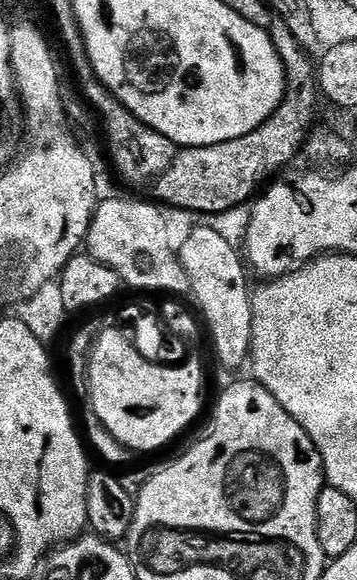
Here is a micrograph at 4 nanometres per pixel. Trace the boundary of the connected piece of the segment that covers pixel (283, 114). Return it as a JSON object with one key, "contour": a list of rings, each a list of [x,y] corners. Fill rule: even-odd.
{"contour":[[[279,18],[271,19],[268,29],[284,68],[285,91],[278,110],[262,126],[242,138],[205,148],[180,148],[172,159],[172,165],[154,181],[155,199],[161,205],[169,204],[184,212],[201,212],[204,216],[232,212],[239,204],[247,205],[257,195],[256,176],[264,180],[274,175],[300,153],[315,121],[316,104],[320,102],[318,70],[310,60],[311,55],[295,40],[286,22]]]}

